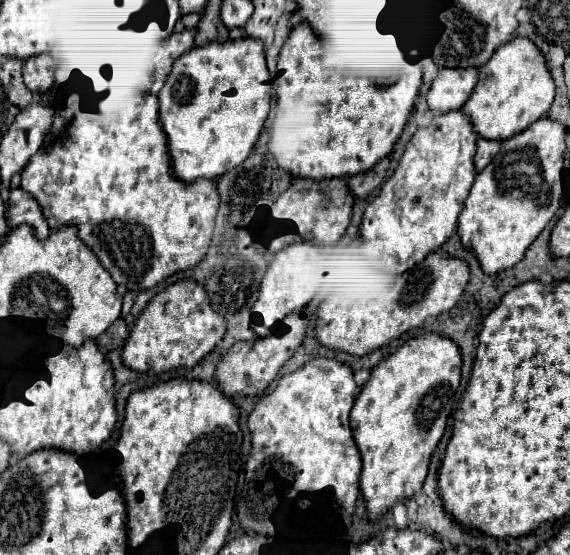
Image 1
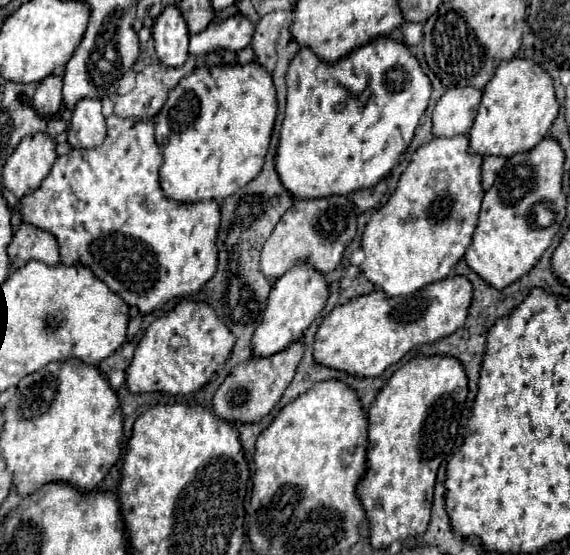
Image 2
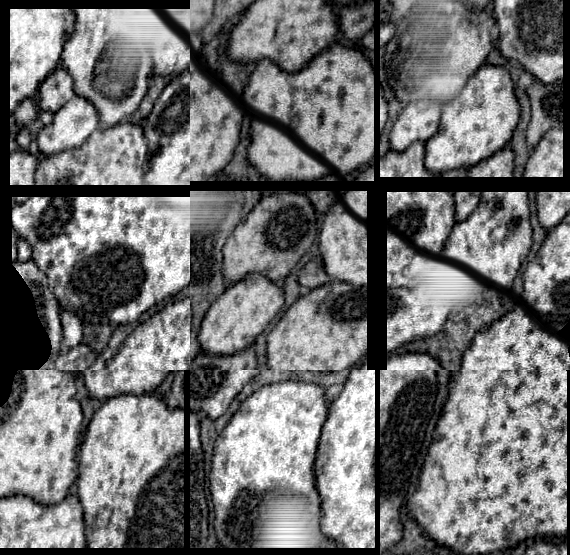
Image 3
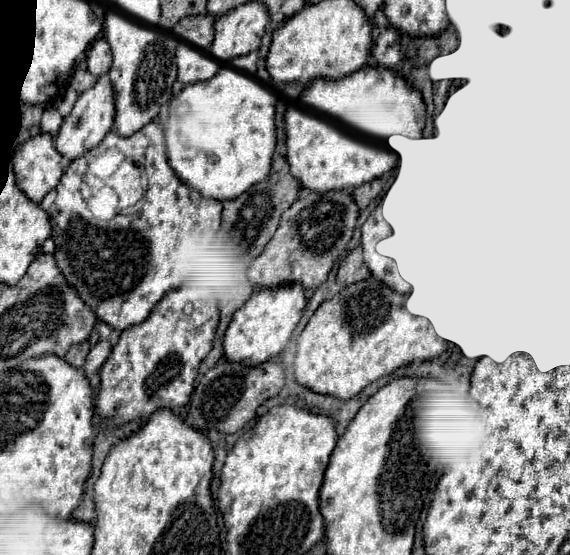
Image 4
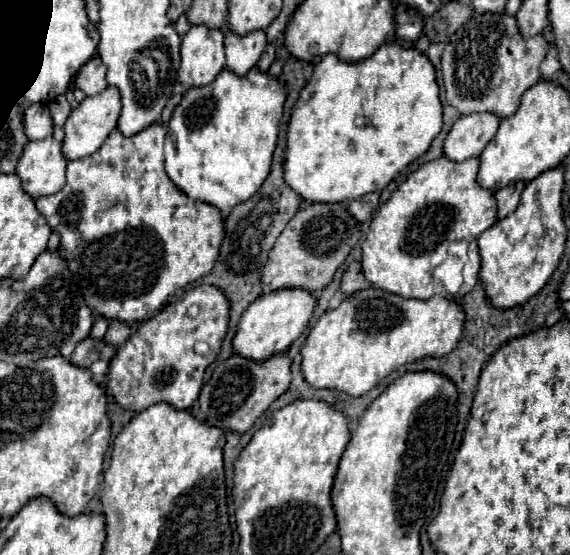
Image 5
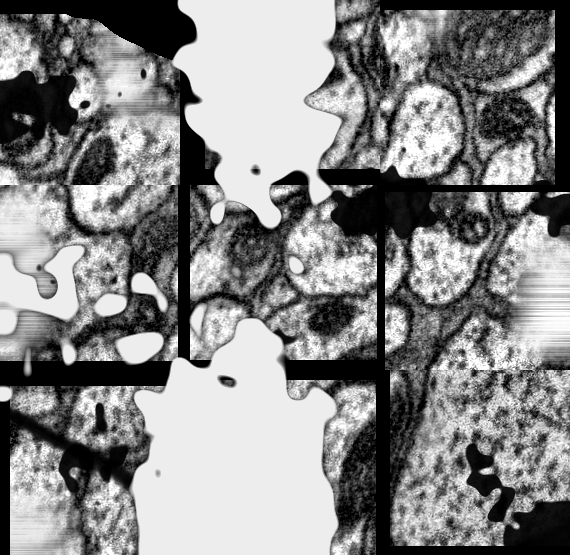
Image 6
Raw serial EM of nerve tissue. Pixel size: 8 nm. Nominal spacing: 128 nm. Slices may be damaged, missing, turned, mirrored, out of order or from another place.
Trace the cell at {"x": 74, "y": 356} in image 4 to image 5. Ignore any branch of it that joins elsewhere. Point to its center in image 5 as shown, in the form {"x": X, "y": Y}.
{"x": 90, "y": 349}

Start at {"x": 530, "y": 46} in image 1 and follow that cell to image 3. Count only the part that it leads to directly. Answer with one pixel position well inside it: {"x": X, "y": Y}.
{"x": 480, "y": 121}

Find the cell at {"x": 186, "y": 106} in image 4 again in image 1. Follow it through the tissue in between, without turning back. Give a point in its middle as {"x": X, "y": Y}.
{"x": 217, "y": 100}

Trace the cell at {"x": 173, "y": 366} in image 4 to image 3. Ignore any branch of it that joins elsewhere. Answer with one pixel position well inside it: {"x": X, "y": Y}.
{"x": 163, "y": 358}

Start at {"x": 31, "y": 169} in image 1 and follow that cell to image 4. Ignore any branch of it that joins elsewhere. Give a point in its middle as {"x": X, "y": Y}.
{"x": 122, "y": 268}

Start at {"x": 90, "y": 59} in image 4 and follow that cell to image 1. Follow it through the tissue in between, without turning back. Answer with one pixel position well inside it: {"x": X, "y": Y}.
{"x": 39, "y": 73}

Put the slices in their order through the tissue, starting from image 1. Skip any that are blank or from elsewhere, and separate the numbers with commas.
1, 2, 6, 3, 5, 4

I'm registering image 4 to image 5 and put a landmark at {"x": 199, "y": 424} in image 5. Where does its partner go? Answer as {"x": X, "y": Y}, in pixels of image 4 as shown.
{"x": 199, "y": 419}

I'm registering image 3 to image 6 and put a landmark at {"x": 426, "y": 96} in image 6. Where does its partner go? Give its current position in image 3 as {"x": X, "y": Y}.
{"x": 489, "y": 71}

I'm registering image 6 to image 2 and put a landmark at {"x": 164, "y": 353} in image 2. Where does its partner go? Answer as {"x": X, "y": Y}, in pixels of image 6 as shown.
{"x": 111, "y": 401}

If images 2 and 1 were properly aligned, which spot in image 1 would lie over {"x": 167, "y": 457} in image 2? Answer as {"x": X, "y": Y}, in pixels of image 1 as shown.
{"x": 151, "y": 442}

